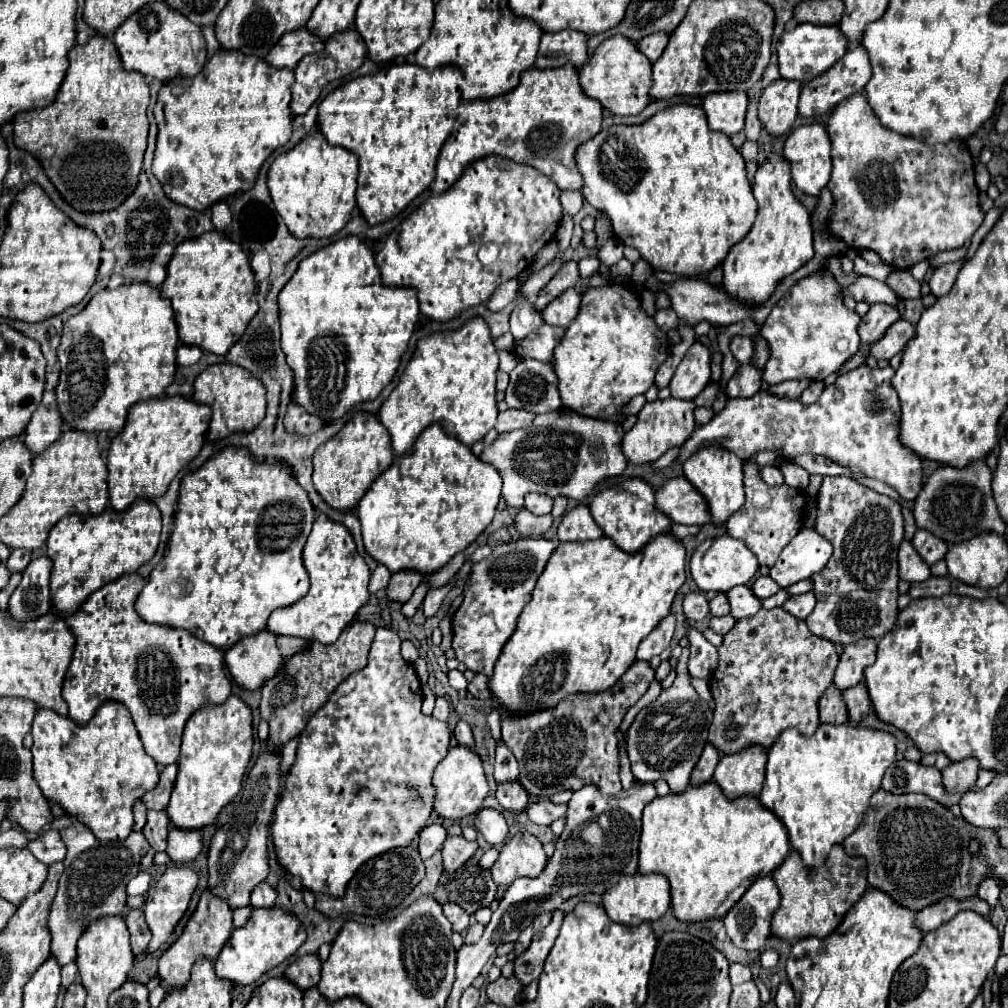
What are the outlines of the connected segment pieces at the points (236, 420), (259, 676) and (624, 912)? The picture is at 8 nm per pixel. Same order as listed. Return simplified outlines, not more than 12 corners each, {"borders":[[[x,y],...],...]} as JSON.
{"borders":[[[211,365],[195,379],[209,405],[207,441],[255,429],[265,387],[245,369]],[[267,629],[225,653],[233,681],[259,691],[285,667]],[[631,875],[603,893],[609,919],[637,927],[669,909],[661,875]]]}

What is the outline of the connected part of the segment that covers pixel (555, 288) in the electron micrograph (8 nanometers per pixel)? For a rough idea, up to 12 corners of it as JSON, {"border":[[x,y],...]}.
{"border":[[575,261],[561,265],[557,275],[539,291],[535,309],[541,313],[565,289],[575,287]]}

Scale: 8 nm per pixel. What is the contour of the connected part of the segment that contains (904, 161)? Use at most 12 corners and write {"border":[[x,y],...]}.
{"border":[[833,109],[827,233],[909,269],[983,223],[963,141]]}

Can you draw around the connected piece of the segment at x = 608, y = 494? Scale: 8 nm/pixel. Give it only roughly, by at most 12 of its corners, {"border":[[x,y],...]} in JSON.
{"border":[[643,479],[609,487],[591,501],[605,537],[637,553],[671,519],[655,509]]}

